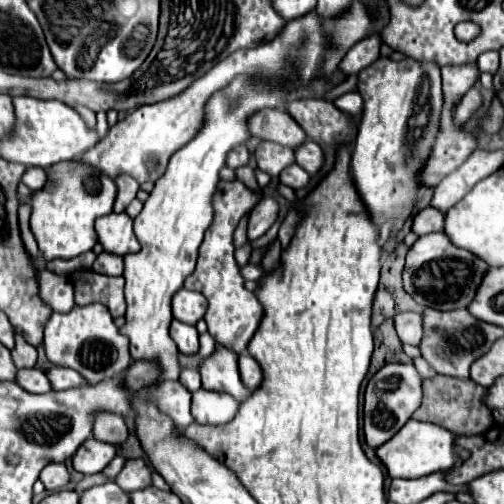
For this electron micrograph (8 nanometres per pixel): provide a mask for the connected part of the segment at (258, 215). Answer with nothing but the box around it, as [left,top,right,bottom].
[247,195,279,241]

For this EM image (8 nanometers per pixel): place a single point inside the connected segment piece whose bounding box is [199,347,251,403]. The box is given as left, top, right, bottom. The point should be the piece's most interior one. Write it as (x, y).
(221, 373)

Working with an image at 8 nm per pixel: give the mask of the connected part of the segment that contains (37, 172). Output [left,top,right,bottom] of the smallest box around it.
[23,167,47,191]

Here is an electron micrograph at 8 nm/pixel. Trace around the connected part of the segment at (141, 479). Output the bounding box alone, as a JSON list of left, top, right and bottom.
[115,459,153,491]

